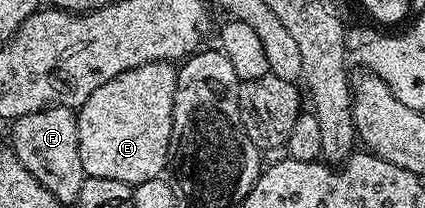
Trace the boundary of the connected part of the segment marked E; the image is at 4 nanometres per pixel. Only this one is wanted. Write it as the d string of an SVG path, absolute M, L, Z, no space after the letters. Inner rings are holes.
M166 60L146 62L142 66L134 66L134 70L126 70L110 78L110 82L98 86L98 90L86 98L76 118L78 150L85 176L110 178L114 182L126 182L135 186L157 179L163 173L160 171L169 167L177 71L177 65Z

